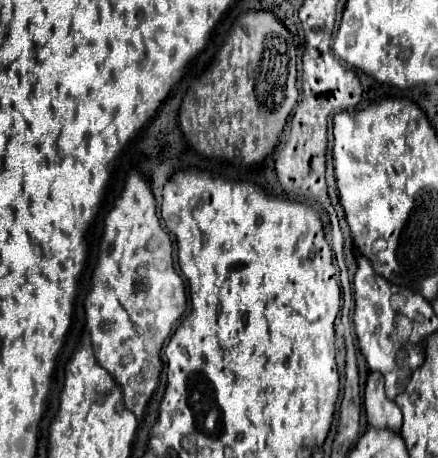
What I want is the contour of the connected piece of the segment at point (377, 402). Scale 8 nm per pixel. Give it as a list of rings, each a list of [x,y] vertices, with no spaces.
[[[372,372],[368,376],[366,392],[364,392],[364,408],[366,408],[366,418],[368,418],[370,426],[400,432],[402,412],[396,406],[396,402],[386,398],[384,378],[380,372]]]

